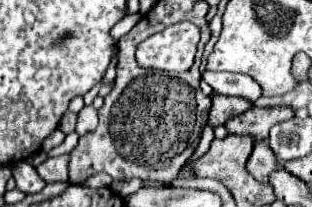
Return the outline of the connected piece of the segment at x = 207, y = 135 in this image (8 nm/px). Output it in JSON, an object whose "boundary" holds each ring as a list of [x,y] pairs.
{"boundary":[[[207,124],[203,131],[196,151],[188,161],[195,163],[206,151],[208,151],[212,140],[214,139],[214,128]]]}

